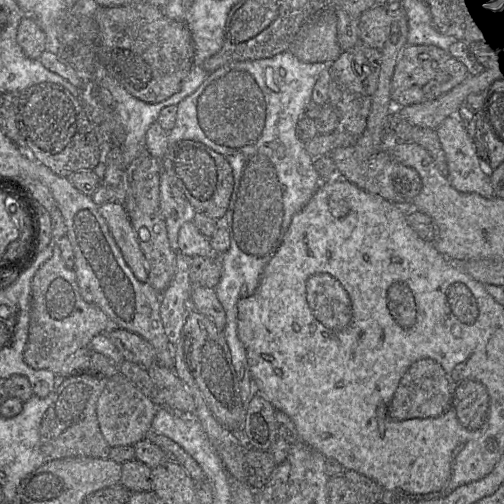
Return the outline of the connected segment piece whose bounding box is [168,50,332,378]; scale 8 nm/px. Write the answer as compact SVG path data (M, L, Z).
M290 50L271 58L230 62L209 73L198 89L177 105L176 124L168 132L169 143L183 139L202 142L222 154L233 169L234 189L228 210L220 220L229 230L230 248L221 255L222 276L214 289L226 313L226 326L222 331L231 355L237 355L240 378L243 378L243 368L248 369L248 361L246 349L237 333L237 303L254 293L293 216L307 205L323 181L314 167L314 158L297 136L296 127L312 102L315 83L331 63L303 62Z

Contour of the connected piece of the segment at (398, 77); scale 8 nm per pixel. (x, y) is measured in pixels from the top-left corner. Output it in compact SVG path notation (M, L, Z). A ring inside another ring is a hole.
M407 45L398 58L391 82L391 96L395 106L421 104L435 100L462 83L471 73L467 66L447 49L435 45Z

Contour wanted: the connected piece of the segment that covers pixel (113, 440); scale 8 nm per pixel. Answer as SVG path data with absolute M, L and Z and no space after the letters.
M120 372L108 378L108 383L100 394L96 415L100 431L110 447L134 445L145 438L160 406L145 396L136 385Z

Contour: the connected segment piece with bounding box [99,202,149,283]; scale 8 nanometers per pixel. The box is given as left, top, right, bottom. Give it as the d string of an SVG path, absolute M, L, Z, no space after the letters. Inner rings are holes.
M106 202L99 207L122 256L133 274L147 283L148 267L123 202Z

